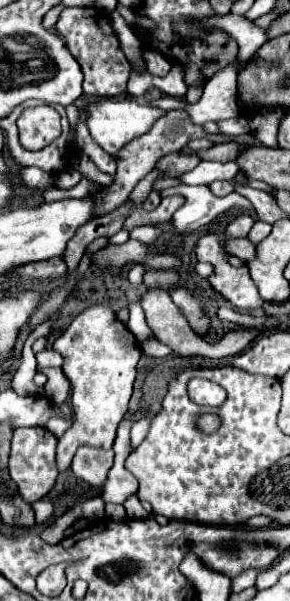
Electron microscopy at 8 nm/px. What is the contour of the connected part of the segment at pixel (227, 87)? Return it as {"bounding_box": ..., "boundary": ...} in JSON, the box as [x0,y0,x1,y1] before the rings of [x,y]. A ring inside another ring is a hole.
{"bounding_box":[185,67,239,125],"boundary":[[[225,67],[205,83],[205,91],[199,103],[185,107],[193,123],[203,125],[207,121],[223,121],[239,115],[237,73],[239,67]]]}

